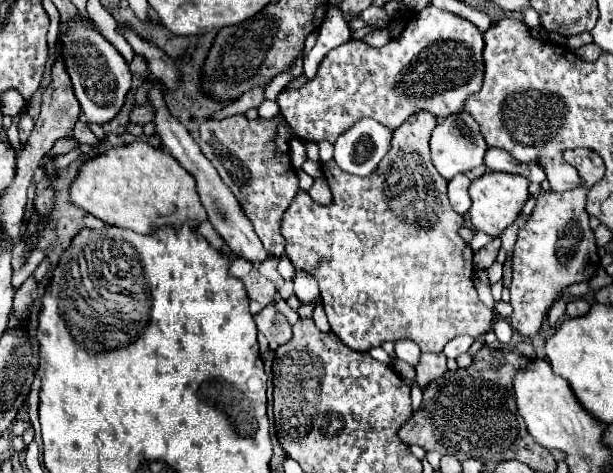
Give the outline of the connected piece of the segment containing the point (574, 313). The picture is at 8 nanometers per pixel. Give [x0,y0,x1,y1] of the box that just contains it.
[567,297,591,317]

